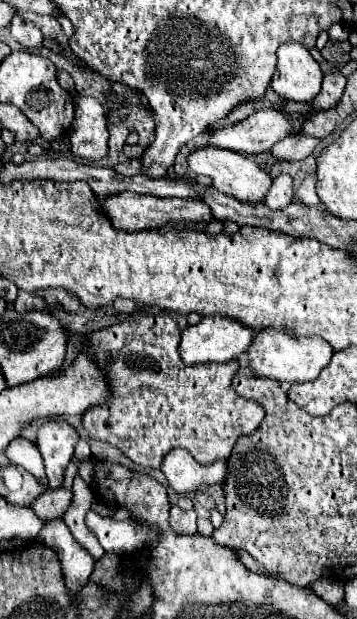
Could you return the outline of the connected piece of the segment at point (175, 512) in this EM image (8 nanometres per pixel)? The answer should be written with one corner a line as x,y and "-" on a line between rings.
173,506
171,508
169,524
171,524
171,528
177,534
193,534
193,532
197,532
197,516
195,516
195,510
185,512
179,506

